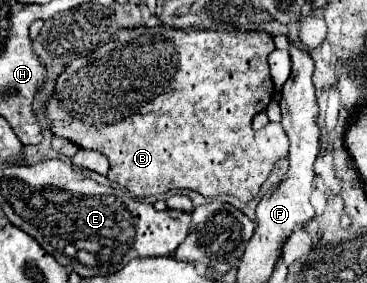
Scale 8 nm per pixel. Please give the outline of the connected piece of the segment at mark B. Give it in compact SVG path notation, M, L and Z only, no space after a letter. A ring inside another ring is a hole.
M165 26L121 28L111 42L87 56L79 56L59 76L53 100L47 104L49 128L55 136L63 136L79 148L105 154L109 158L107 178L139 198L189 188L207 198L229 194L247 204L289 152L289 140L281 126L273 138L251 128L255 114L263 112L275 94L267 64L273 50L273 36L267 32L219 34Z

